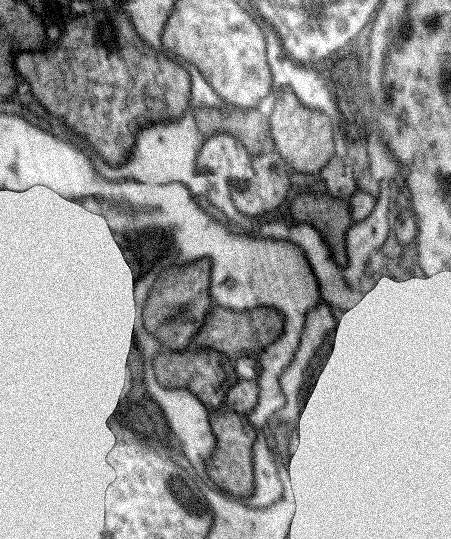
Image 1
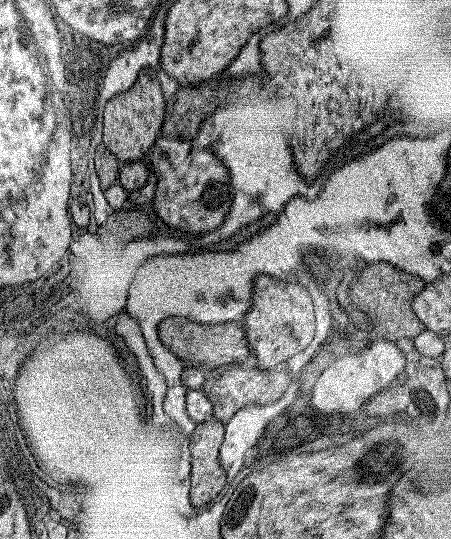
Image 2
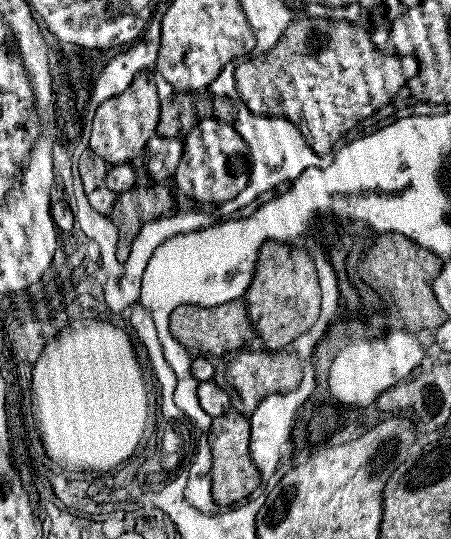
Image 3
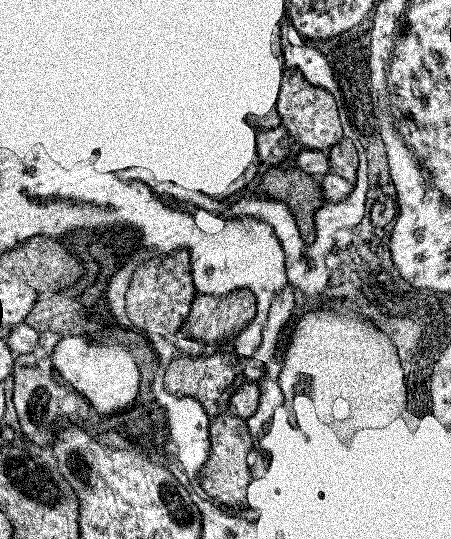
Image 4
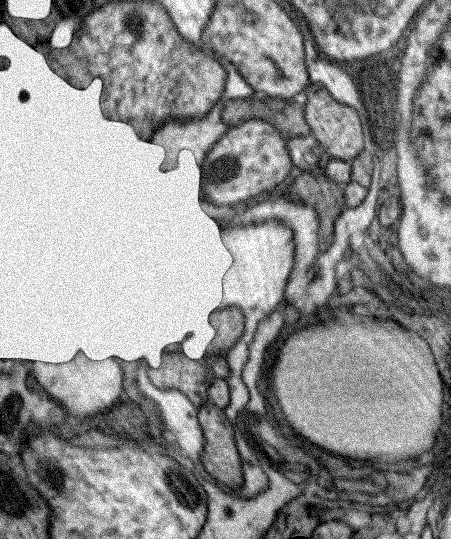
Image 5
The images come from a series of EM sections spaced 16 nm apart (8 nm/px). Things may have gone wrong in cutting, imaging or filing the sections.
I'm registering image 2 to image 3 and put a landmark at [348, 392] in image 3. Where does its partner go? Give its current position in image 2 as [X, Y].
[331, 402]

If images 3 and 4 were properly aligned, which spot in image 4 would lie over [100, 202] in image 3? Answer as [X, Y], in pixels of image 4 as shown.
[335, 188]

